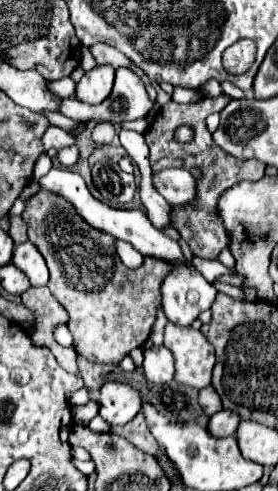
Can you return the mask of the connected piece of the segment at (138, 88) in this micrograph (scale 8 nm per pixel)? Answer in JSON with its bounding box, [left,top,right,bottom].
[61,68,153,126]

